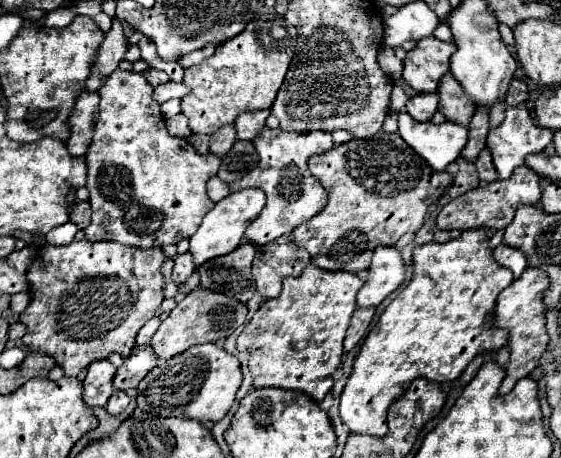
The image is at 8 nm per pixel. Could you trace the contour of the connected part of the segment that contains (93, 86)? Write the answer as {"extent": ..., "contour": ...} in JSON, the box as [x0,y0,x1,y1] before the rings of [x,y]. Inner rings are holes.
{"extent":[86,16,128,92],"contour":[[[114,16],[112,28],[104,34],[104,40],[102,40],[98,54],[96,54],[96,62],[92,66],[88,80],[86,80],[86,88],[90,92],[96,92],[100,88],[100,84],[104,84],[104,80],[118,68],[118,62],[124,58],[124,48],[128,48],[124,26]]]}

